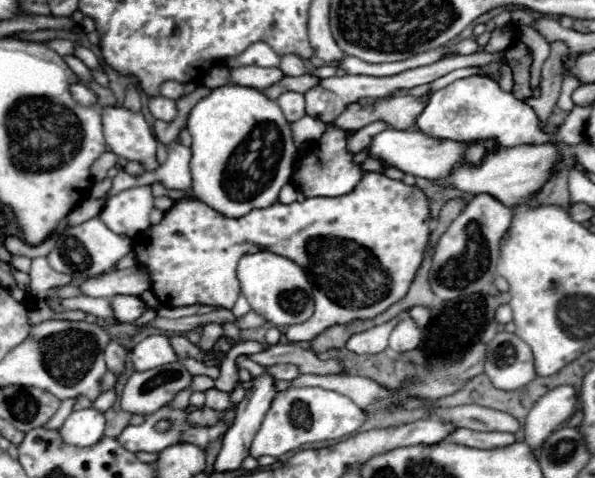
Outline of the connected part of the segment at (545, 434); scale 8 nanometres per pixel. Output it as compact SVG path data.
M557 386L537 400L523 426L525 442L531 446L531 450L541 448L543 442L571 418L575 404L577 394L571 386Z

